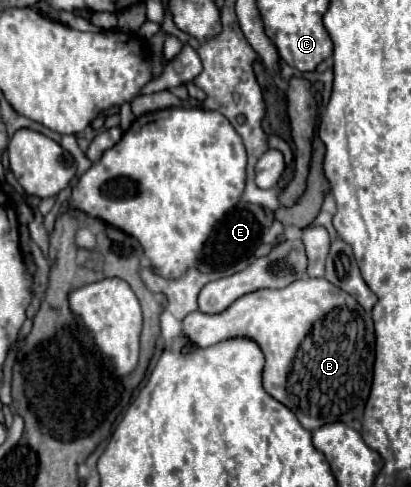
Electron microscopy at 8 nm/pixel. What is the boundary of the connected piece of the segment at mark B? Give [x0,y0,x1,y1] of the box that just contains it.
[183,279,373,431]

